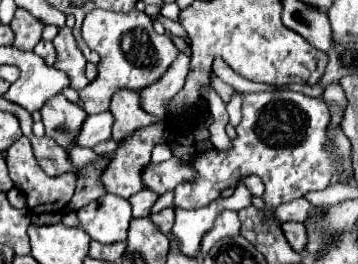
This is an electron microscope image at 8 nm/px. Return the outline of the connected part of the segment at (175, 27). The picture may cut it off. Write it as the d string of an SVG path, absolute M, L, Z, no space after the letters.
M156 16L154 20L160 20L160 22L166 26L166 32L168 32L168 34L182 36L182 38L186 38L186 42L188 42L188 44L192 44L190 36L184 32L184 28L182 28L182 24L180 24L180 22L172 22L172 20L168 20L168 18L162 18L162 16Z

